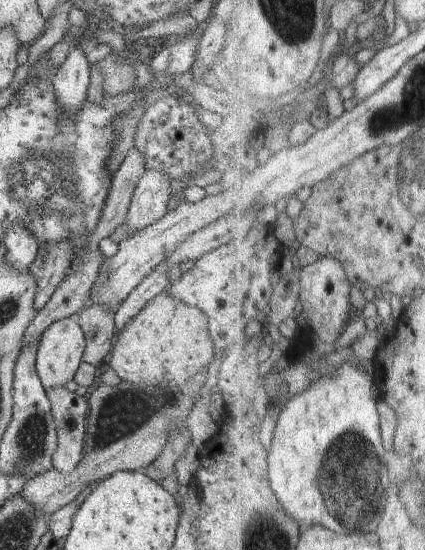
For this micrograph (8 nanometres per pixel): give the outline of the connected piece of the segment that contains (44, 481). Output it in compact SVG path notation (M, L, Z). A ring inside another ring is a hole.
M125 381L113 387L101 383L94 387L88 399L88 430L82 439L82 460L68 475L51 468L28 479L20 494L46 515L51 515L72 502L87 485L116 471L140 471L149 467L162 452L174 430L174 422L187 417L189 404L186 398L176 398L174 389L151 388Z

